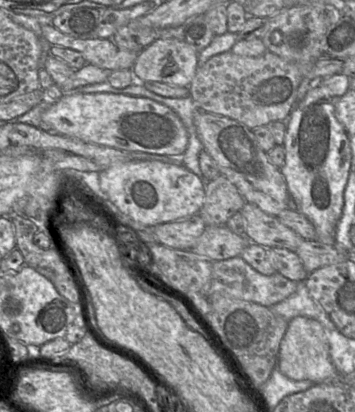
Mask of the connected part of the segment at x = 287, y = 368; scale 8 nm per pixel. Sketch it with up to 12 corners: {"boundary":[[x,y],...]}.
{"boundary":[[288,322],[278,368],[295,381],[337,381],[323,326]]}

